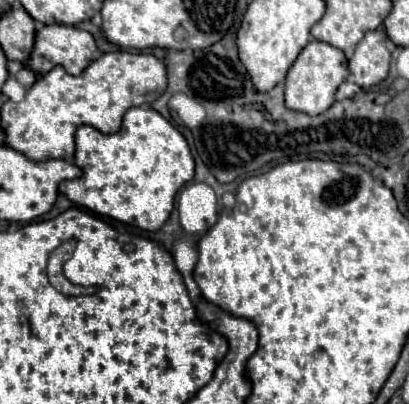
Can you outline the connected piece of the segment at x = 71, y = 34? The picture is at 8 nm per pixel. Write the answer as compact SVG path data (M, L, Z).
M46 24L36 32L34 38L34 48L28 56L28 60L24 62L24 66L28 70L32 70L34 74L46 74L50 72L54 66L62 66L68 74L78 76L92 60L92 54L96 52L96 42L92 38L90 32L76 28L76 26L64 26L64 24Z

